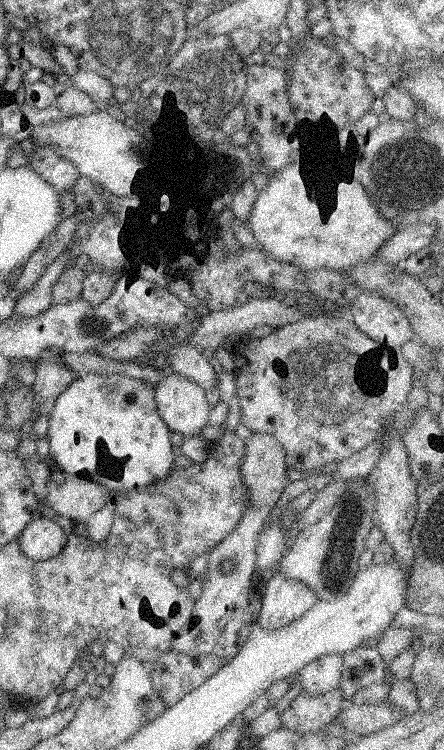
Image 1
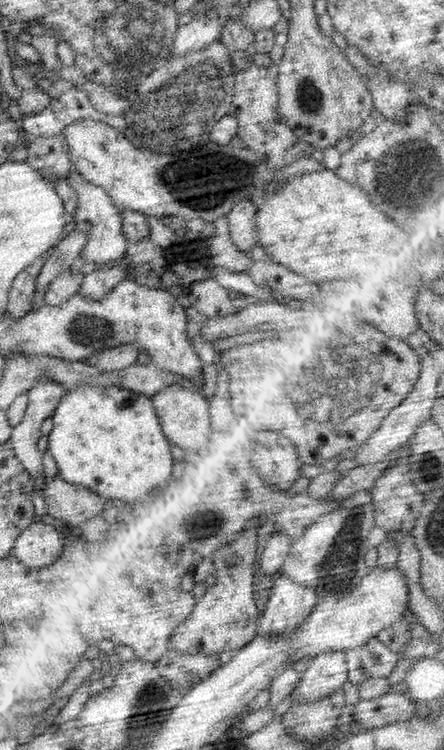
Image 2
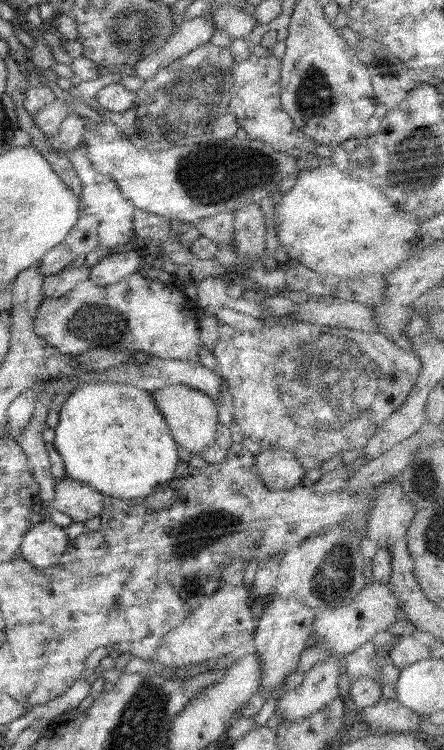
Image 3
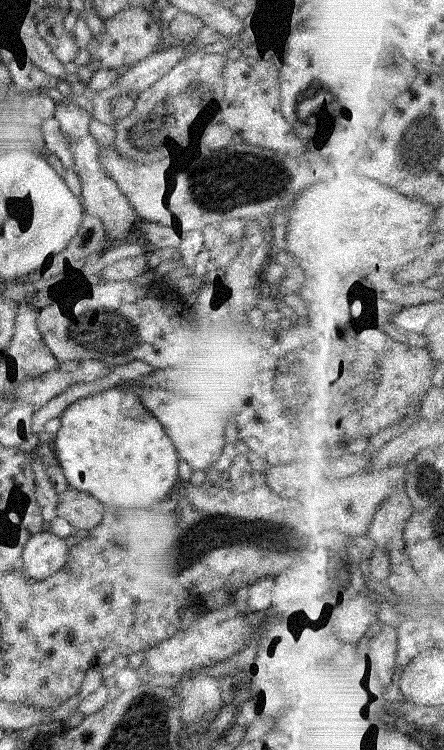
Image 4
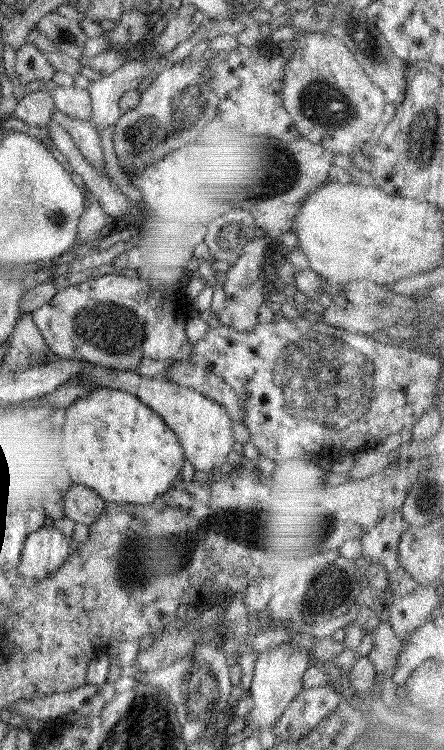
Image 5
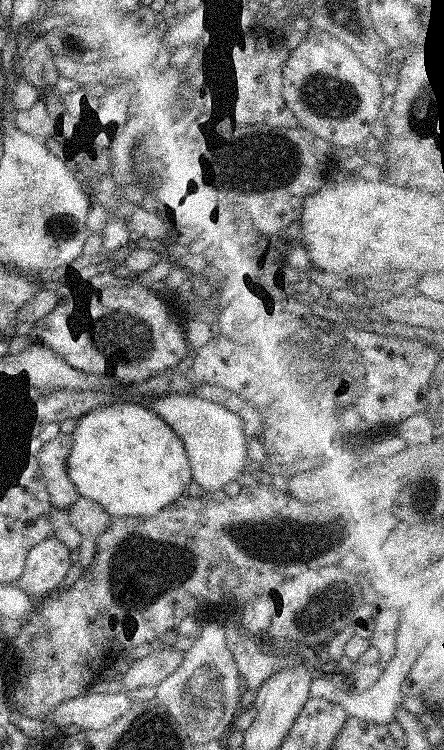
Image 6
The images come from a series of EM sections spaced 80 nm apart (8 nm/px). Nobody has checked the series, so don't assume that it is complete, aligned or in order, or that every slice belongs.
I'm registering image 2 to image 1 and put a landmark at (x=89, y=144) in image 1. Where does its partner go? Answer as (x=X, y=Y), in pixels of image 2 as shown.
(x=84, y=149)

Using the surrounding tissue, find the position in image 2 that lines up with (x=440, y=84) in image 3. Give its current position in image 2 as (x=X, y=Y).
(x=436, y=89)

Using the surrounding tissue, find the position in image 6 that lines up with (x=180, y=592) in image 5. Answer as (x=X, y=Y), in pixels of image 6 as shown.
(x=185, y=600)

